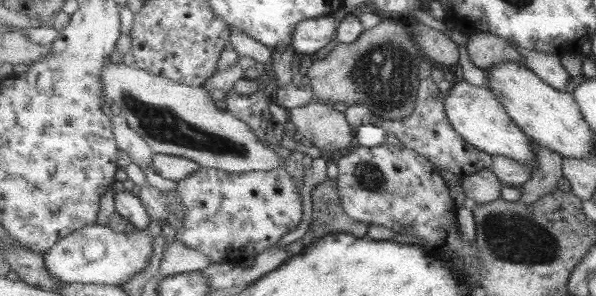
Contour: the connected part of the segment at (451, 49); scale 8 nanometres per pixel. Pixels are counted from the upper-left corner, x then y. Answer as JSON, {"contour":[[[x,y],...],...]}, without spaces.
{"contour":[[[426,25],[421,26],[417,30],[416,44],[426,59],[439,67],[456,65],[459,62],[459,48],[446,32],[433,30]]]}

